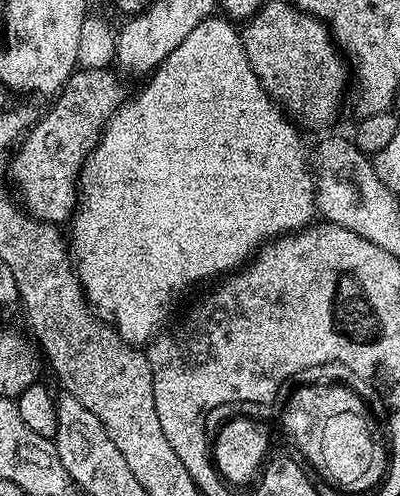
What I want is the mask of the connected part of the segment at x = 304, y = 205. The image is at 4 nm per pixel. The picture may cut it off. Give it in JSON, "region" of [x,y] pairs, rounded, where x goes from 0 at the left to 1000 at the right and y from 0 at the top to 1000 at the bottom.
{"region":[[[525,34],[488,50],[488,58],[478,58],[453,89],[370,153],[373,169],[335,200],[330,194],[305,208],[303,218],[273,238],[273,250],[253,268],[253,282],[203,335],[198,399],[178,435],[183,460],[168,466],[193,569],[203,573],[225,621],[260,645],[278,645],[293,677],[325,696],[370,694],[405,665],[403,649],[420,639],[433,609],[470,579],[510,563],[540,565],[610,538],[665,490],[755,464],[785,448],[788,353],[778,337],[773,345],[773,329],[763,323],[763,288],[743,266],[745,250],[683,206],[638,155],[603,89],[595,56],[570,36],[543,36]]]}

